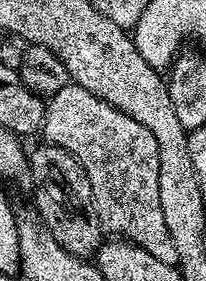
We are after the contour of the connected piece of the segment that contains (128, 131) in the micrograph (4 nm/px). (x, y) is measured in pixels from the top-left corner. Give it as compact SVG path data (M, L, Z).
M74 82L66 83L64 89L49 96L45 100L45 105L46 112L42 118L41 138L45 142L72 153L72 157L76 157L76 161L80 161L94 190L94 203L98 207L98 218L101 219L103 228L111 236L134 243L140 249L152 253L152 257L156 257L160 261L177 264L175 242L168 233L168 228L164 223L163 210L160 207L160 153L146 151L146 147L157 147L154 136L146 139L149 129L140 122L134 121L126 113L122 113L120 109L114 108L108 101L93 96L87 89L81 88Z

